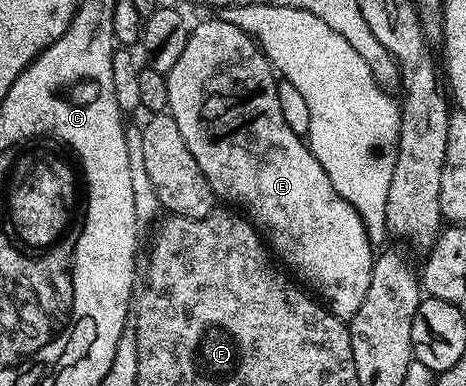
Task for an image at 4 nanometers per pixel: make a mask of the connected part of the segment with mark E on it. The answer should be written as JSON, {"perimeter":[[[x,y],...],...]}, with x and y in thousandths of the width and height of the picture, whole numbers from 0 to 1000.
{"perimeter":[[[457,41],[457,47],[444,49],[442,57],[431,57],[425,67],[416,65],[408,75],[401,117],[393,122],[393,137],[384,145],[384,155],[376,155],[376,176],[369,189],[378,199],[388,199],[388,244],[397,251],[393,334],[397,355],[406,363],[410,404],[418,404],[418,425],[427,425],[436,456],[444,456],[444,477],[453,477],[459,505],[472,521],[474,513],[483,521],[476,526],[521,549],[524,562],[532,565],[564,609],[567,624],[582,640],[584,655],[605,681],[612,676],[622,689],[618,697],[639,723],[646,718],[648,725],[644,723],[644,728],[682,775],[695,777],[702,785],[702,798],[715,816],[734,829],[755,824],[762,808],[770,808],[770,788],[779,788],[779,767],[788,767],[788,736],[796,736],[796,705],[800,702],[800,674],[805,666],[803,630],[792,624],[792,614],[783,598],[783,583],[764,539],[745,518],[736,518],[736,508],[727,508],[727,497],[715,492],[710,466],[702,466],[702,446],[693,446],[685,415],[676,415],[676,404],[663,391],[661,365],[648,350],[629,342],[616,326],[616,313],[607,311],[607,293],[605,282],[599,280],[597,241],[592,238],[599,202],[586,174],[579,171],[575,150],[560,132],[558,117],[545,101],[536,98],[532,88],[524,88],[504,62],[483,57],[472,41]]]}

